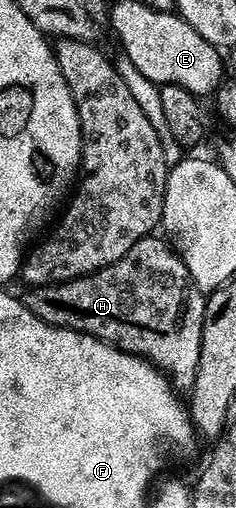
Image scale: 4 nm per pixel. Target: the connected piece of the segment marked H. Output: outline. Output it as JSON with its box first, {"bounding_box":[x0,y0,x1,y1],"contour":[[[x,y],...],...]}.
{"bounding_box":[23,239,187,369],"contour":[[[158,239],[130,242],[126,255],[118,254],[101,270],[81,279],[52,283],[50,287],[29,287],[23,295],[26,309],[53,327],[90,335],[165,369],[177,351],[177,342],[183,339],[187,291],[177,280],[179,260],[176,254]]]}

